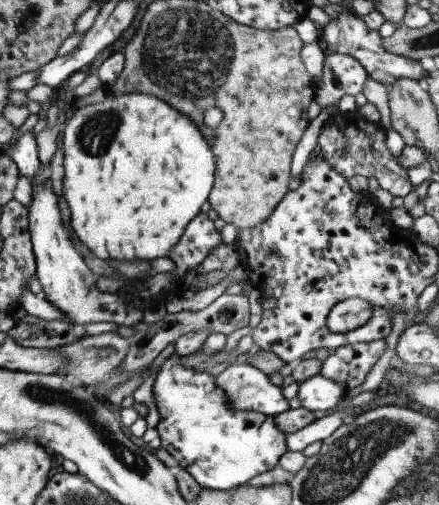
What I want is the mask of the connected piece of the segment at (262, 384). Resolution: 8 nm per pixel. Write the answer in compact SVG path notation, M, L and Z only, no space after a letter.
M232 364L215 376L215 385L224 391L235 409L252 409L273 416L286 412L282 388L274 386L268 375L249 364Z

